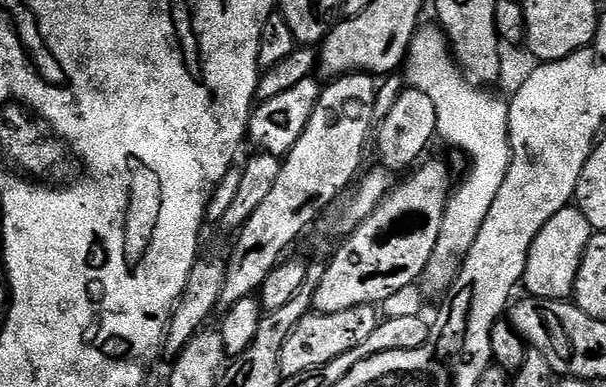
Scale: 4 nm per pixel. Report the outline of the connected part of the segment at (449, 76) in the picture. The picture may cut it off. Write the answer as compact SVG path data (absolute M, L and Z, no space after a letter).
M436 27L417 29L408 49L407 69L407 84L422 91L422 95L430 95L434 103L439 140L461 149L469 161L464 182L457 189L455 186L451 190L448 206L444 209L442 231L438 231L434 255L430 255L430 263L426 263L422 278L426 292L443 294L456 282L470 247L474 247L474 239L478 239L478 231L482 231L482 223L490 212L490 206L494 204L494 199L498 199L498 187L502 187L502 179L506 179L512 158L508 134L508 101L488 93L492 91L487 88L477 87L464 76L450 52L447 36Z

